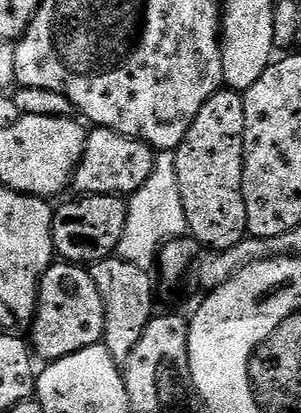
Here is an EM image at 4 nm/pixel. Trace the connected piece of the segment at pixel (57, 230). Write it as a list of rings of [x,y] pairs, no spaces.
[[[84,195],[54,208],[53,241],[60,260],[90,265],[112,258],[125,233],[127,199],[118,195]]]

